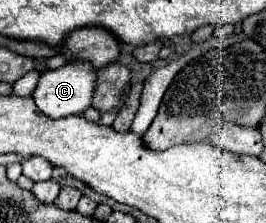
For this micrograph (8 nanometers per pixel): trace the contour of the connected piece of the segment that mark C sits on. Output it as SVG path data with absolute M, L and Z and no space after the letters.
M69 63L53 71L43 71L39 83L33 91L33 99L39 111L51 119L61 119L67 115L81 115L91 105L91 95L95 89L95 69L87 63Z

